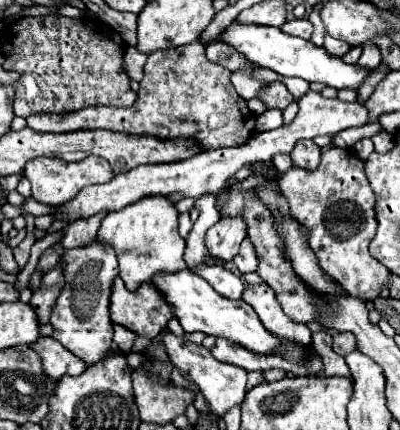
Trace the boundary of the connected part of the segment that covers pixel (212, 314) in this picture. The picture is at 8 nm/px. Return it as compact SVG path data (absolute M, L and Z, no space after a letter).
M188 269L154 277L152 283L158 289L162 289L166 301L170 301L170 305L174 305L174 315L186 333L202 331L212 337L222 337L222 339L234 341L234 343L242 345L244 349L250 349L252 353L262 353L262 355L282 353L282 357L286 357L288 361L304 361L310 353L314 353L312 345L298 345L296 341L290 341L284 337L274 337L268 329L262 327L258 315L254 313L254 309L250 305L246 305L246 301L242 301L242 299L232 301L232 299L218 295L210 285L206 285L206 281L202 277L192 275Z

